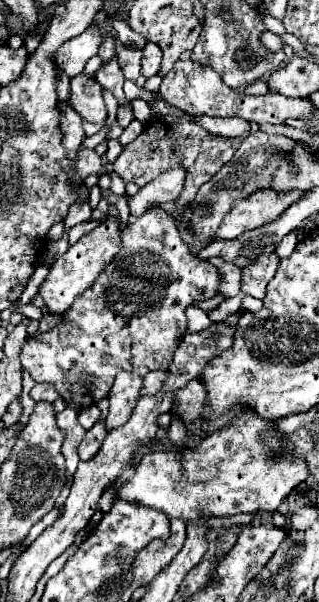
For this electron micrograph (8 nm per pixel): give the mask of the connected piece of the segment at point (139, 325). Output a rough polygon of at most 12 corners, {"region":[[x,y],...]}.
{"region":[[159,206],[29,338],[21,364],[75,410],[117,372],[167,370],[217,294]]}

